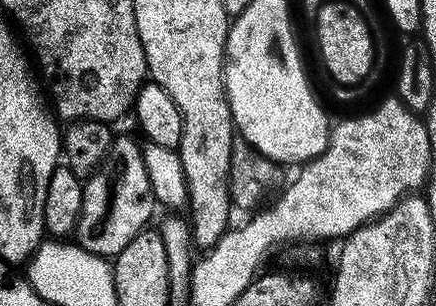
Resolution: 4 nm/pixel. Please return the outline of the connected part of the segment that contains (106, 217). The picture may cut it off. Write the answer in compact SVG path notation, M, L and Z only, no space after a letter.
M118 139L114 147L110 164L95 170L83 184L82 212L74 230L79 246L103 257L118 255L143 230L156 208L140 143L134 139Z

